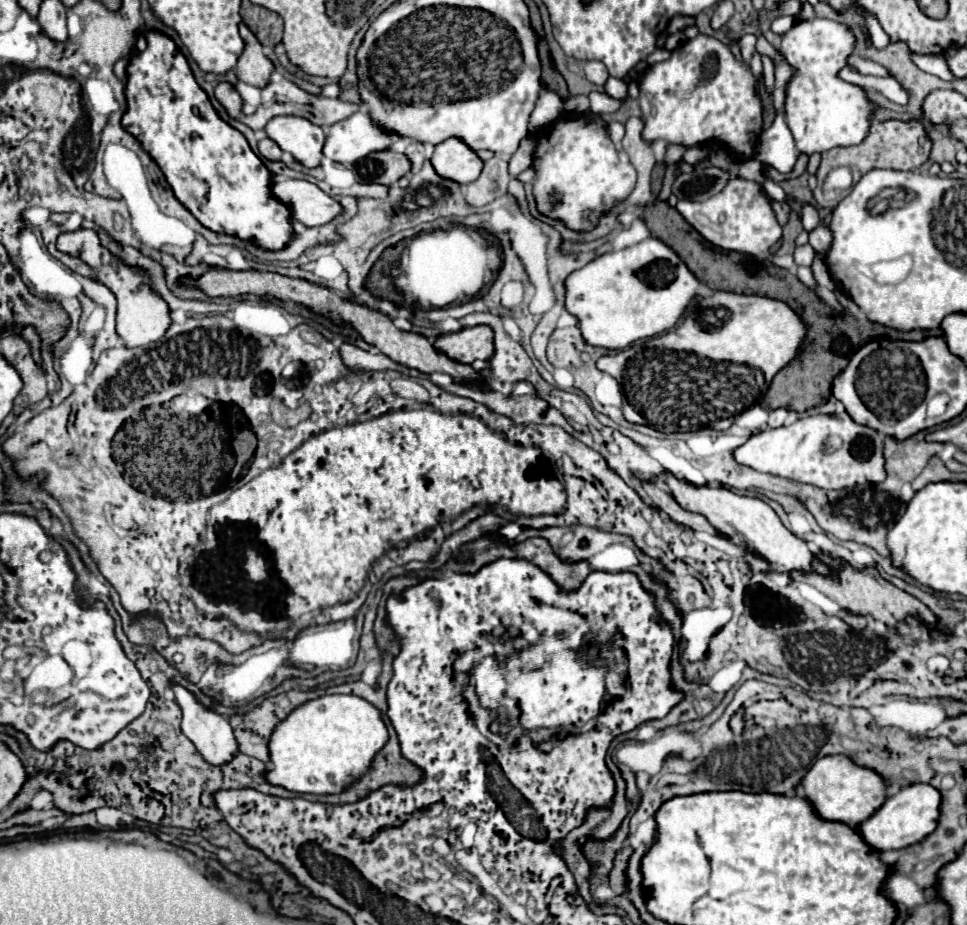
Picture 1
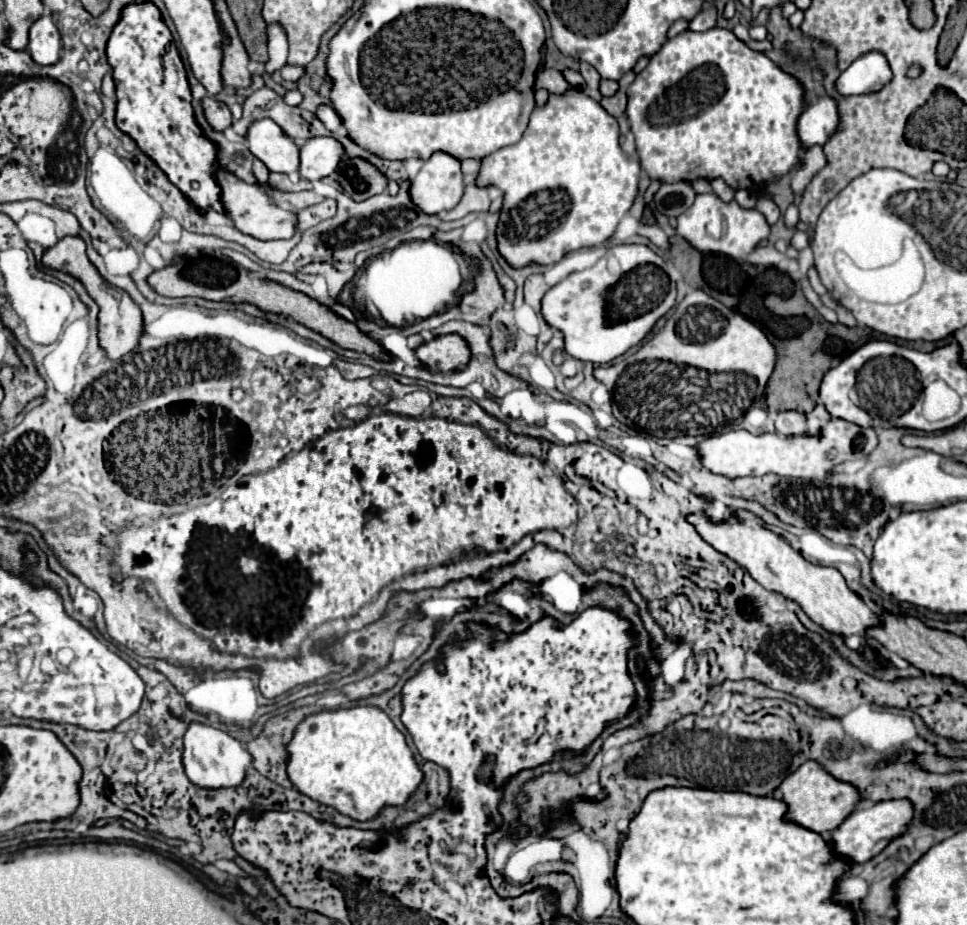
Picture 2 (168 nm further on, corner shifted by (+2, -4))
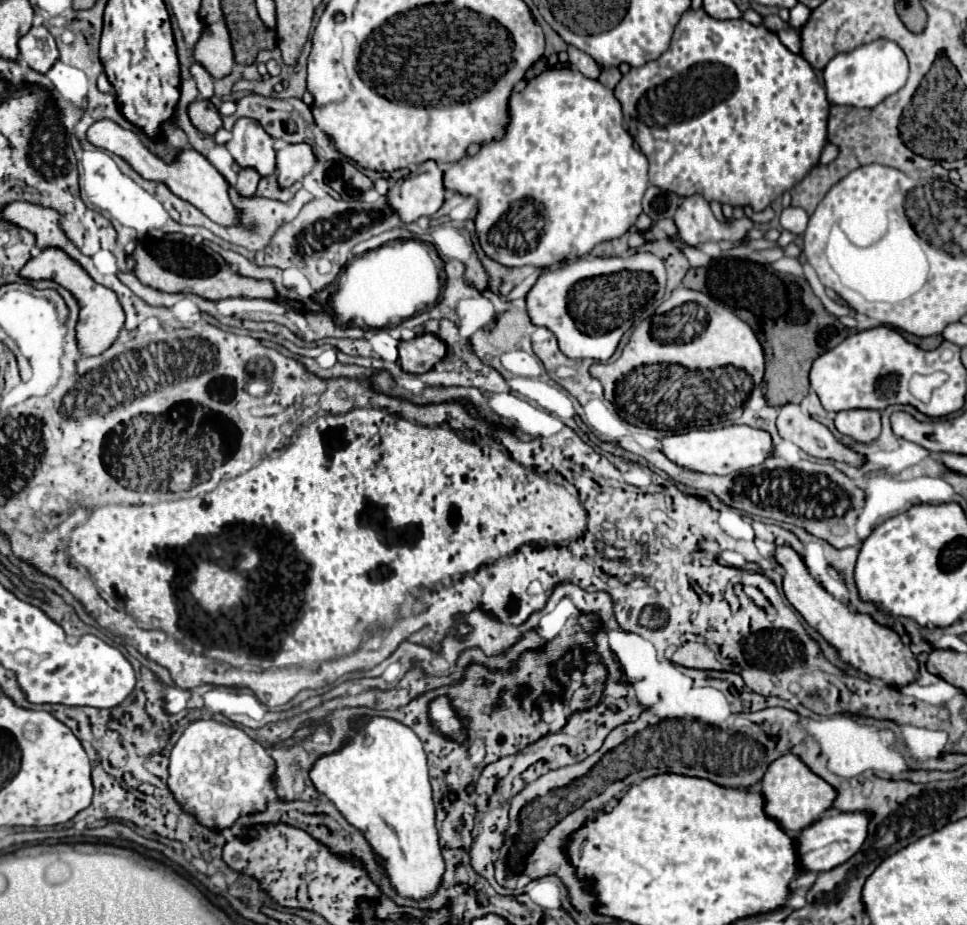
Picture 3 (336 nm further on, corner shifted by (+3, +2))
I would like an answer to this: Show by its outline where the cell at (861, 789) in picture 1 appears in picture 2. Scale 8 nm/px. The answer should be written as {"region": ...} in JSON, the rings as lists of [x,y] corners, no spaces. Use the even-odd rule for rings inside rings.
{"region":[[[806,760],[798,770],[788,774],[778,786],[778,790],[782,792],[782,800],[788,806],[784,818],[806,830],[820,834],[822,838],[830,838],[830,832],[838,828],[842,820],[850,816],[854,806],[860,802],[858,792],[854,792],[850,784],[842,784],[840,780],[834,780],[834,776],[822,772],[822,768],[814,764],[814,760]]]}

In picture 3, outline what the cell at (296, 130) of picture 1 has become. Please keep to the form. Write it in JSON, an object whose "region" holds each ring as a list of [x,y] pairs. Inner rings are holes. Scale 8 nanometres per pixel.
{"region":[[[239,118],[233,126],[233,138],[225,146],[241,168],[251,166],[257,168],[261,176],[269,176],[277,172],[273,142],[275,138],[269,138],[259,122],[253,122],[253,118]]]}

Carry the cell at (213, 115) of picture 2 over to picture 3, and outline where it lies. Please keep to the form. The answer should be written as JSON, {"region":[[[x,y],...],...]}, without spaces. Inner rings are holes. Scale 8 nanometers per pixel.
{"region":[[[195,100],[189,106],[189,118],[193,126],[203,134],[215,134],[223,126],[221,114],[211,100]]]}

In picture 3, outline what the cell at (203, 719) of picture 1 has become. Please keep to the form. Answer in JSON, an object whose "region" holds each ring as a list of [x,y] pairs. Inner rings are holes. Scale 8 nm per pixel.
{"region":[[[195,720],[181,734],[169,756],[169,790],[177,802],[203,826],[225,830],[239,816],[265,810],[267,786],[275,762],[269,750],[251,740],[237,726],[215,720]]]}

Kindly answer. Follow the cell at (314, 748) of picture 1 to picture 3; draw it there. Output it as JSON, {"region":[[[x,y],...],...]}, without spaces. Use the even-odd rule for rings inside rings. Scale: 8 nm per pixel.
{"region":[[[361,716],[357,718],[353,730],[355,734],[339,750],[317,758],[313,770],[309,770],[309,778],[315,790],[331,800],[345,816],[345,820],[365,834],[373,850],[381,856],[385,872],[389,874],[395,890],[405,898],[427,898],[437,890],[445,872],[445,864],[437,842],[435,806],[431,800],[427,756],[423,752],[423,744],[409,726],[385,716]]]}

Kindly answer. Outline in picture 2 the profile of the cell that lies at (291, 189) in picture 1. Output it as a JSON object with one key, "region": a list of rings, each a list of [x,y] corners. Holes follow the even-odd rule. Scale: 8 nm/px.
{"region":[[[224,172],[216,174],[216,182],[220,186],[220,200],[224,206],[224,216],[236,226],[236,230],[240,230],[242,234],[252,236],[256,240],[264,240],[264,242],[294,236],[296,214],[270,204],[266,190],[258,188],[258,184],[246,184],[244,180],[238,180]]]}

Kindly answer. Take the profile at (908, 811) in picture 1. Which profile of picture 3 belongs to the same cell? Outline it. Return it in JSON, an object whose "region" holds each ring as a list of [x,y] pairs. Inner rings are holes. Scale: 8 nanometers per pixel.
{"region":[[[841,812],[841,814],[827,814],[819,818],[813,826],[803,830],[797,838],[797,852],[799,852],[799,864],[803,872],[823,872],[823,870],[833,870],[847,862],[853,854],[857,854],[869,834],[869,814],[861,812]]]}

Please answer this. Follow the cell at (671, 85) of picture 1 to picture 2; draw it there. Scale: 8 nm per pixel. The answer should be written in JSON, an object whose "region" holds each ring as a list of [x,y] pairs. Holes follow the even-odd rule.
{"region":[[[684,30],[670,38],[660,52],[650,58],[648,66],[636,74],[626,94],[626,116],[636,138],[640,164],[650,180],[672,184],[694,182],[698,178],[708,182],[722,178],[734,190],[758,192],[802,164],[802,142],[796,132],[796,122],[806,108],[804,86],[764,52],[748,48],[732,30]]]}

